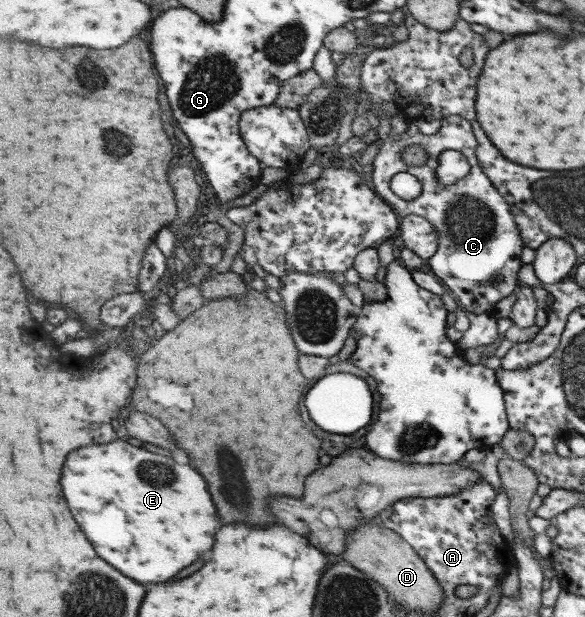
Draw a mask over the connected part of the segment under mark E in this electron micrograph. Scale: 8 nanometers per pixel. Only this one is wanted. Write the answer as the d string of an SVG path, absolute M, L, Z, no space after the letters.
M119 438L105 446L87 446L77 450L77 454L69 454L61 484L69 508L77 522L81 522L85 534L89 534L93 546L97 546L97 552L117 570L141 584L157 584L177 576L215 546L221 518L213 496L209 494L207 480L197 472L197 466L189 466L189 462L175 462L173 458L147 452L129 444L125 438Z

